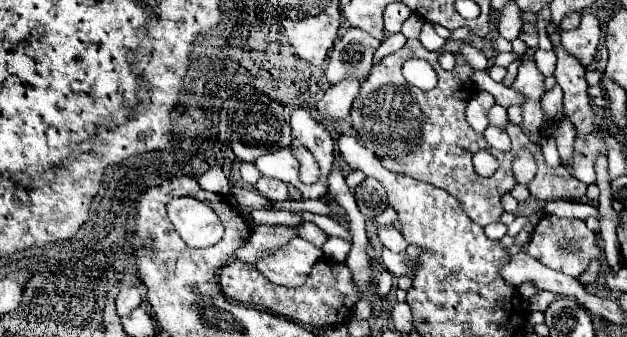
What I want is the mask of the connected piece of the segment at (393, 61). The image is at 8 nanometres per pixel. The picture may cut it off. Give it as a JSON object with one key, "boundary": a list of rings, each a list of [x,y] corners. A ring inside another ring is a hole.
{"boundary":[[[409,39],[403,49],[383,57],[379,63],[373,65],[371,75],[361,83],[359,95],[355,97],[353,107],[351,107],[351,127],[359,135],[363,145],[371,149],[375,157],[379,157],[385,169],[447,189],[451,195],[455,195],[461,201],[465,213],[473,221],[477,221],[481,227],[489,223],[497,223],[499,217],[503,215],[501,197],[509,193],[515,185],[515,179],[511,173],[511,161],[517,155],[517,151],[523,147],[533,151],[538,163],[537,176],[528,185],[532,196],[543,201],[585,197],[587,185],[575,179],[563,165],[559,165],[557,169],[549,169],[543,161],[541,147],[533,143],[519,125],[513,125],[513,123],[509,123],[509,127],[505,129],[507,133],[511,133],[511,145],[513,145],[511,151],[507,153],[501,153],[497,149],[493,151],[493,155],[501,163],[495,175],[485,179],[475,173],[471,157],[479,149],[479,141],[481,141],[481,147],[487,147],[487,141],[483,135],[479,139],[479,133],[475,133],[465,119],[465,109],[471,99],[471,93],[475,91],[475,85],[471,81],[473,69],[465,61],[465,57],[459,53],[459,43],[461,41],[453,41],[453,47],[449,49],[457,57],[457,67],[453,69],[451,75],[445,75],[445,71],[439,69],[439,63],[437,63],[439,51],[437,53],[427,51],[419,39]],[[413,57],[433,61],[433,67],[441,73],[435,89],[421,91],[405,81],[401,67],[407,59],[413,59]]]}

